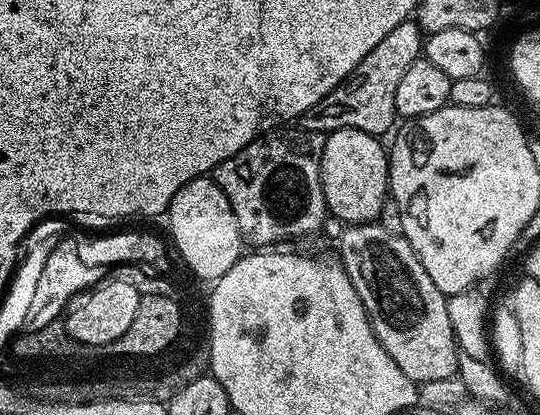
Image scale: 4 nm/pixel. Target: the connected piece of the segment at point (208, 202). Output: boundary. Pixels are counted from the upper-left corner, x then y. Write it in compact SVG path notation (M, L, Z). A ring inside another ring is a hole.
M198 176L196 180L181 186L165 213L166 220L180 258L187 263L193 275L203 280L220 280L225 270L229 270L229 266L233 266L244 255L245 241L237 226L237 214L233 214L229 198L225 198L214 179Z

